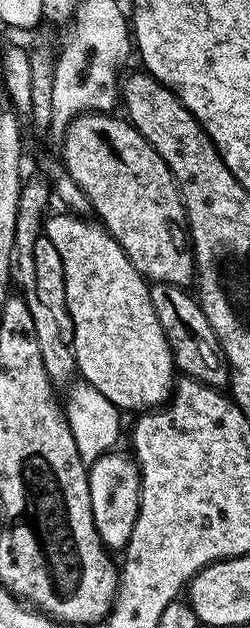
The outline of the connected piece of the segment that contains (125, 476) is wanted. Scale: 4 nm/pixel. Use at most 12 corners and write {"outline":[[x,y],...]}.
{"outline":[[107,451],[88,467],[98,537],[123,549],[134,533],[140,468]]}

